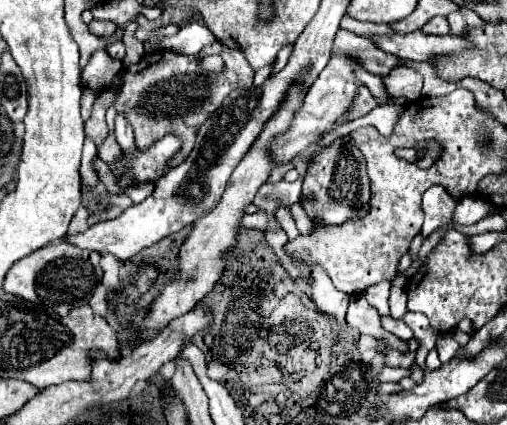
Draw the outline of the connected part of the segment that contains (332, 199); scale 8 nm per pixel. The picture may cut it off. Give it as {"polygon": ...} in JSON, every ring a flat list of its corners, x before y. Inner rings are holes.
{"polygon":[[348,137,336,141,332,147,324,149,310,165,304,187,302,187,302,207,314,223,340,225,364,211,368,211,370,201,370,181,366,175,366,161,362,153,350,143]]}

